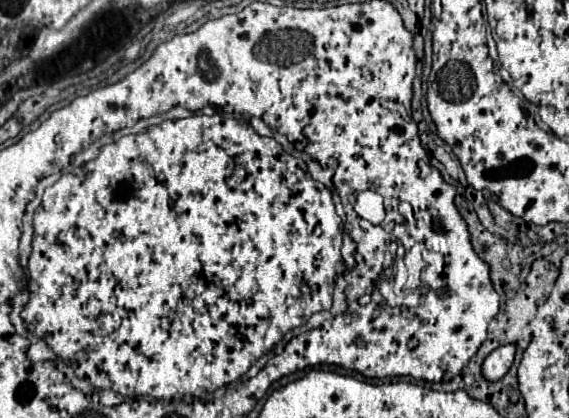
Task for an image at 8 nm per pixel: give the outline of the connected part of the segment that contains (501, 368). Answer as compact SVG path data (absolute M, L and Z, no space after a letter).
M501 345L501 347L493 349L483 361L485 379L489 379L489 381L501 379L509 371L509 367L513 363L513 357L515 357L513 345Z

